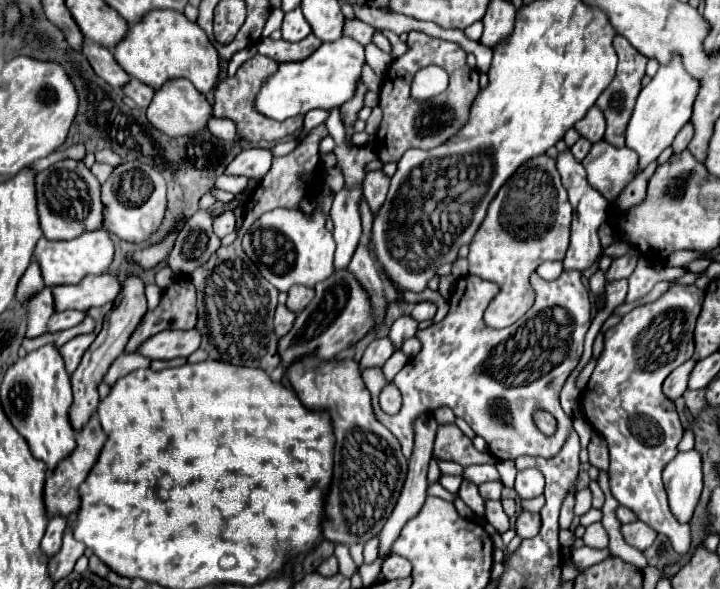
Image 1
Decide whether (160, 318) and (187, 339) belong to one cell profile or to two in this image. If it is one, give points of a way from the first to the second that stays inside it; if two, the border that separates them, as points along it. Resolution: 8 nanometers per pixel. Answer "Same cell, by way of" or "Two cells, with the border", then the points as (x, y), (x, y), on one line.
Two cells, with the border (135, 352), (145, 339), (160, 333), (162, 330), (191, 330), (196, 327)

